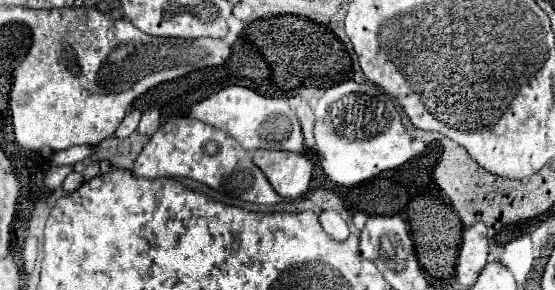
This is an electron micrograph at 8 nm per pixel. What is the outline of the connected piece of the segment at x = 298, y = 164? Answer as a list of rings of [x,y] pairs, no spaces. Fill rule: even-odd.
[[[256,150],[254,164],[264,172],[272,188],[284,200],[302,198],[312,180],[312,162],[306,154],[282,150]]]

